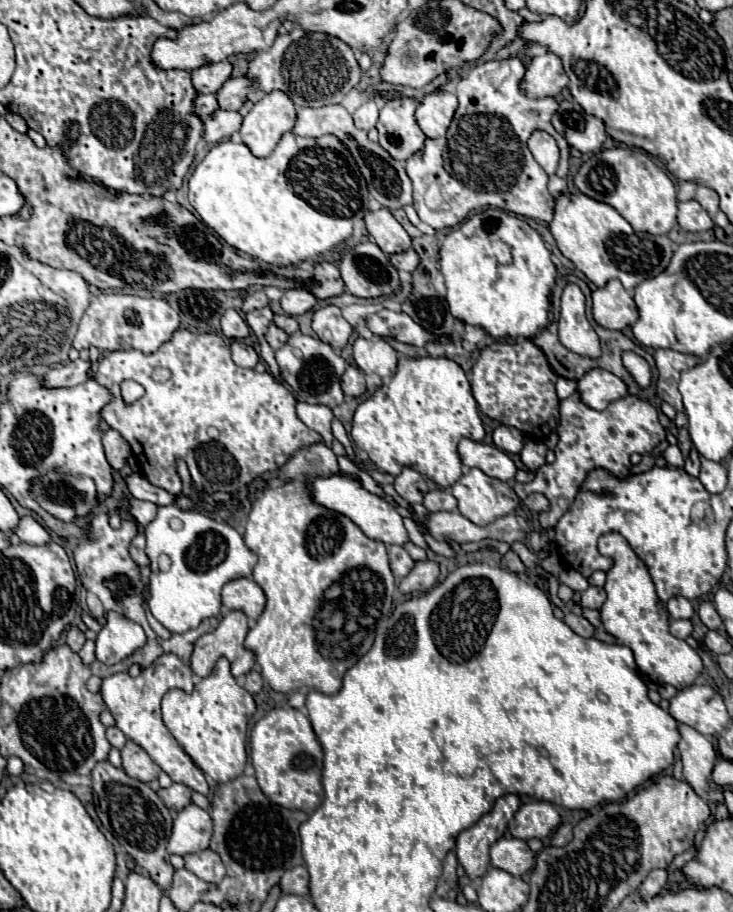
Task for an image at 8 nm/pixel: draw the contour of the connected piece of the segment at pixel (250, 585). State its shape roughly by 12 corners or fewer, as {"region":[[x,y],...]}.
{"region":[[234,578],[222,588],[222,604],[256,620],[266,604],[250,578]]}

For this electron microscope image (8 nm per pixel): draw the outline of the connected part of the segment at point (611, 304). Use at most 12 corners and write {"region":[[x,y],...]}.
{"region":[[618,280],[592,292],[592,316],[608,330],[638,318]]}

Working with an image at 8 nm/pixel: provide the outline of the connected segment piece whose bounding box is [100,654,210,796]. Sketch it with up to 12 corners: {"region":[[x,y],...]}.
{"region":[[162,654],[138,678],[112,674],[102,698],[126,738],[174,780],[204,796],[204,772],[160,716],[192,670]]}

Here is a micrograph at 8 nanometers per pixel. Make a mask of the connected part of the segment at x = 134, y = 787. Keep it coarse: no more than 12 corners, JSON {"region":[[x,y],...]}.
{"region":[[110,762],[92,770],[104,828],[162,888],[172,814]]}

